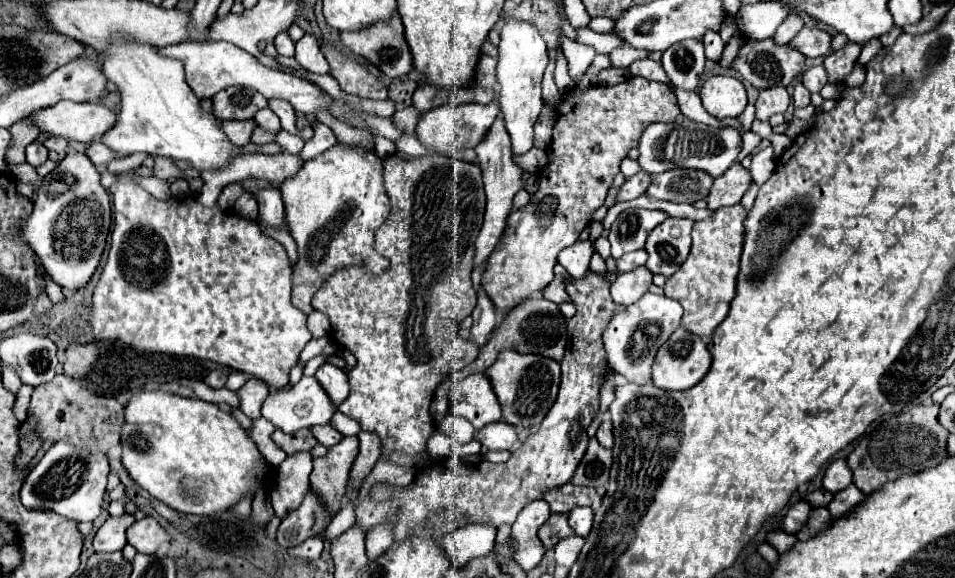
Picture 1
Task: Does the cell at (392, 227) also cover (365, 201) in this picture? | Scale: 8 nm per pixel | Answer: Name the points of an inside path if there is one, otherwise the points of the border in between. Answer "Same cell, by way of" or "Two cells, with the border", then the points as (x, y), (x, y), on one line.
Two cells, with the border (389, 267), (389, 259), (379, 254), (374, 247), (375, 234), (381, 227), (381, 224), (385, 222), (390, 212), (390, 200), (384, 187), (382, 166)

